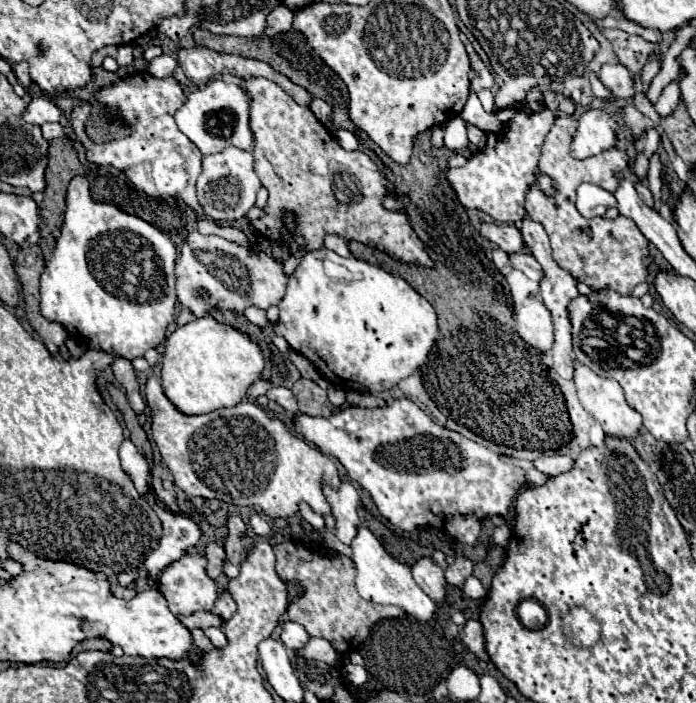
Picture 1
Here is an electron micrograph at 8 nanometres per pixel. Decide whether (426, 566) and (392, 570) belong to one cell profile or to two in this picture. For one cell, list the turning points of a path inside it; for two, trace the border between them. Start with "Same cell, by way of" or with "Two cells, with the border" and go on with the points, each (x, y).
Two cells, with the border (411, 566), (411, 574), (414, 581), (430, 599), (439, 604)

